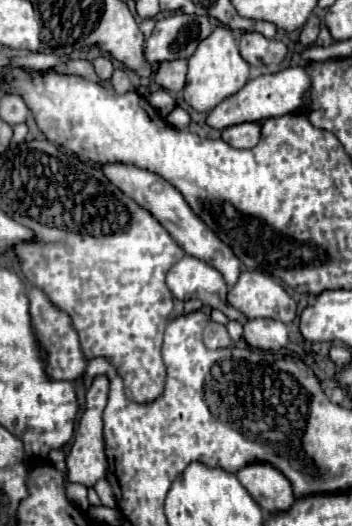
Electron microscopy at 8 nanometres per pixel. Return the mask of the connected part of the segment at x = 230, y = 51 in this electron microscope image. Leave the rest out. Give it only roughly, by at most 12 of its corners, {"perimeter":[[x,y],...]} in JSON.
{"perimeter":[[218,26],[188,60],[184,100],[210,112],[250,80]]}

